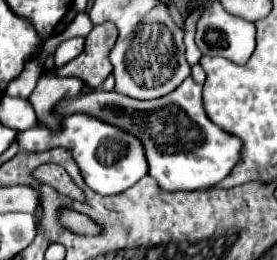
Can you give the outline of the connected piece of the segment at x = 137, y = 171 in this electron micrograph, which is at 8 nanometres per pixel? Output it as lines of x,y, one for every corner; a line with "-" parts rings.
89,115
65,117
59,129
33,127
29,131
21,131
17,135
17,141
19,141
19,147
25,151
49,151
55,147
69,149
73,153
75,163
81,169
83,181
87,183
89,189
93,189
99,195
121,193
129,189
133,183
137,183
137,179
147,175
147,163
141,151
141,143
137,143
133,135

